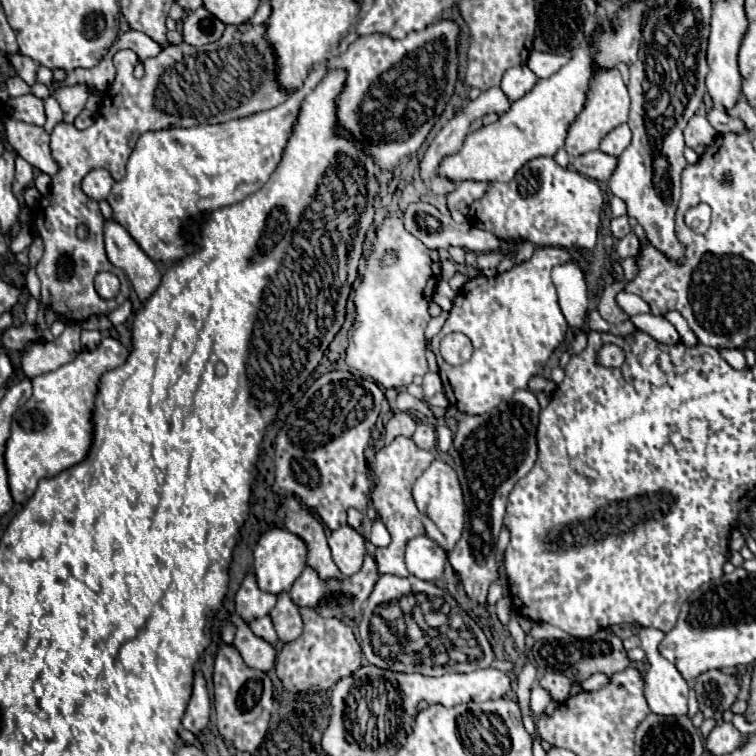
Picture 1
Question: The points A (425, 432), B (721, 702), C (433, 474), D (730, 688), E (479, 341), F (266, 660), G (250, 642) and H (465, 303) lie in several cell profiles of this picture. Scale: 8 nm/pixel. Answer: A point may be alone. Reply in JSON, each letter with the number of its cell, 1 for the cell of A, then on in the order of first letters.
{"A":1,"B":2,"C":3,"D":2,"E":4,"F":5,"G":5,"H":4}

